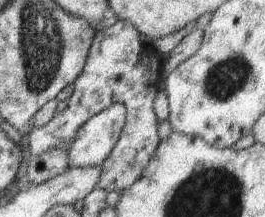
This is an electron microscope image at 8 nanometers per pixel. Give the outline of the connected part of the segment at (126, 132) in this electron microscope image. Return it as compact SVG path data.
M118 20L111 27L96 30L85 67L73 83L74 91L69 98L67 109L56 112L47 125L36 127L29 133L30 147L27 156L41 155L52 149L68 152L73 139L77 137L77 131L91 117L111 105L121 103L125 105L127 111L125 127L109 157L102 164L99 183L95 187L105 189L107 192L125 191L141 177L141 173L144 173L145 165L155 155L160 143L159 122L154 113L154 101L159 91L162 67L160 54L141 38L133 23Z

